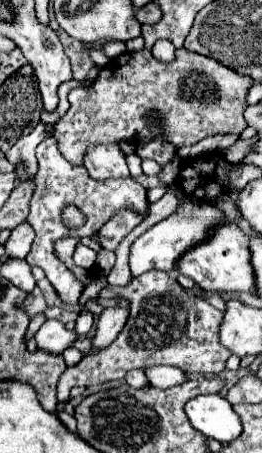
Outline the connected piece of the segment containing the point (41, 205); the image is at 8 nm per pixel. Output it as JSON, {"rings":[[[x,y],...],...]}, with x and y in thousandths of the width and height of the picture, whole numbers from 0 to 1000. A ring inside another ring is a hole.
{"rings":[[[206,302],[168,307],[137,327],[137,347],[145,353],[145,380],[134,391],[137,413],[130,413],[130,430],[115,439],[115,475],[107,475],[107,492],[130,501],[137,510],[137,528],[122,536],[122,550],[99,567],[99,576],[115,585],[145,585],[168,594],[176,616],[198,625],[198,634],[214,638],[221,656],[237,660],[244,673],[298,673],[305,669],[305,651],[321,642],[321,625],[298,620],[282,611],[282,603],[260,594],[240,578],[214,572],[198,545],[229,523],[252,519],[298,519],[298,523],[328,523],[328,519],[359,519],[382,510],[382,501],[397,497],[397,488],[412,479],[427,479],[427,470],[443,470],[450,461],[481,457],[481,461],[511,461],[542,475],[565,475],[565,444],[557,444],[557,417],[542,408],[527,408],[504,391],[489,395],[405,395],[405,400],[366,400],[344,395],[336,386],[321,386],[321,377],[305,377],[305,369],[267,364],[214,325]],[[282,453],[313,466],[321,475],[321,497],[298,506],[252,501],[237,488],[237,461]]]}

